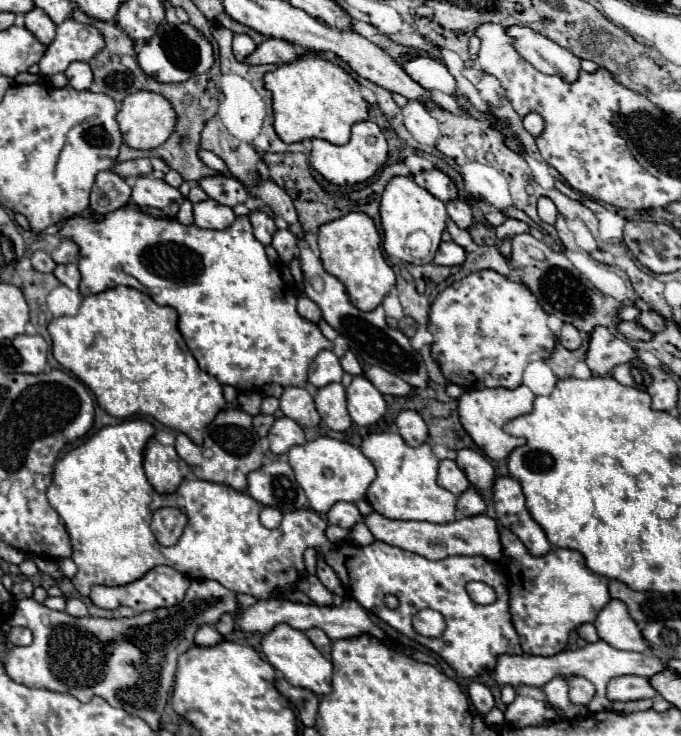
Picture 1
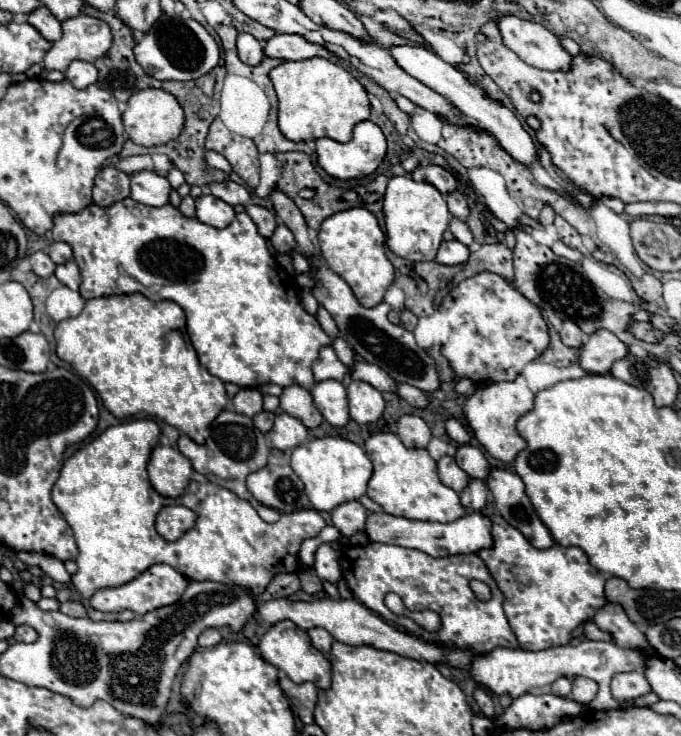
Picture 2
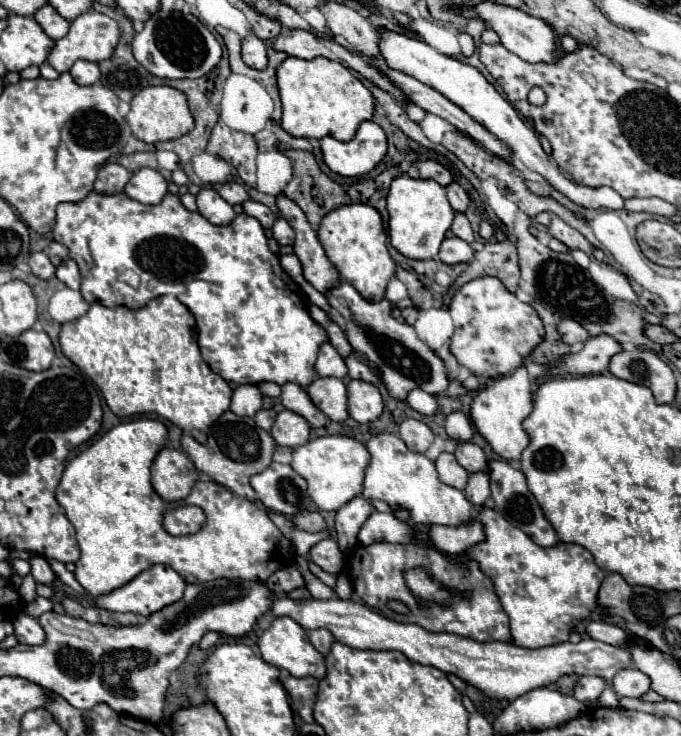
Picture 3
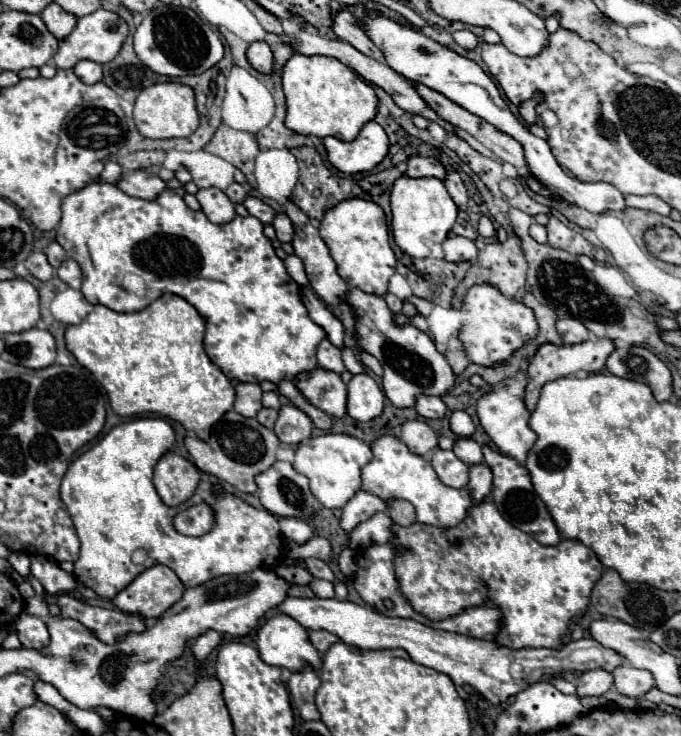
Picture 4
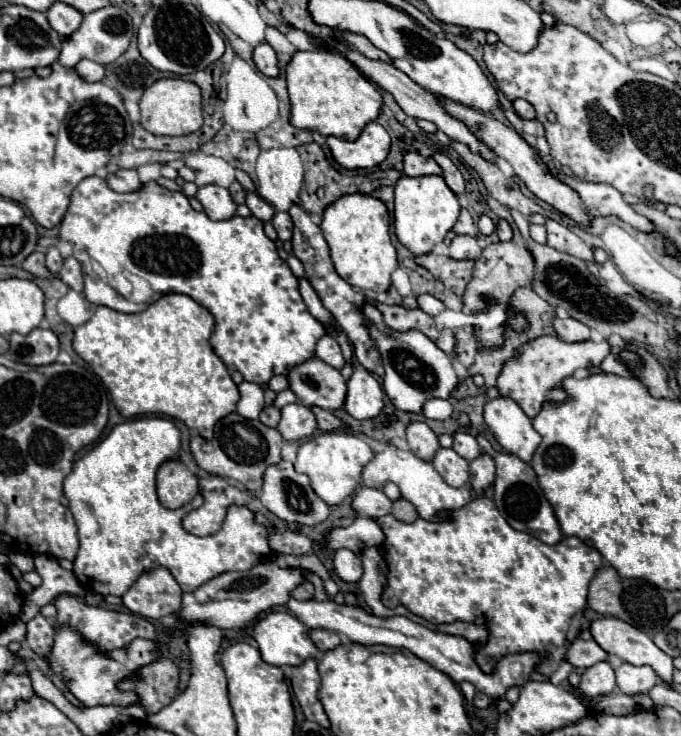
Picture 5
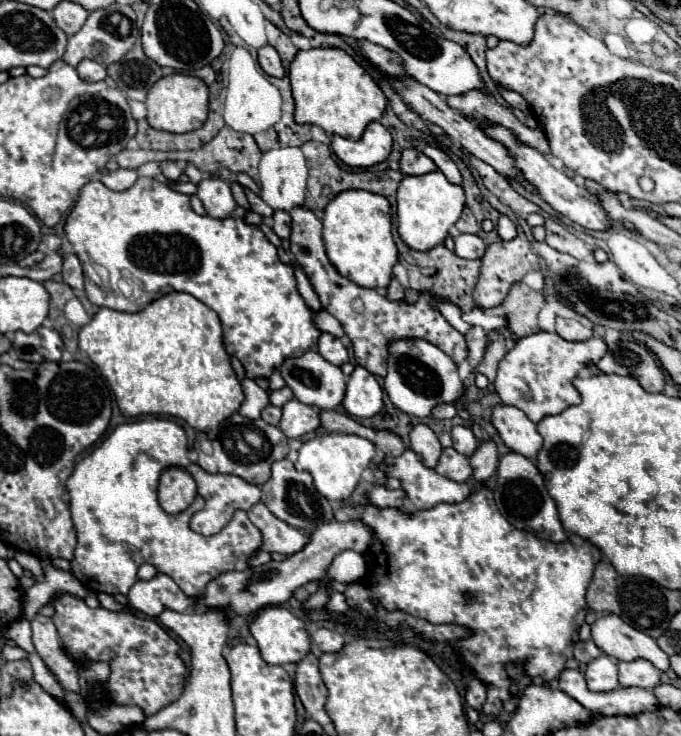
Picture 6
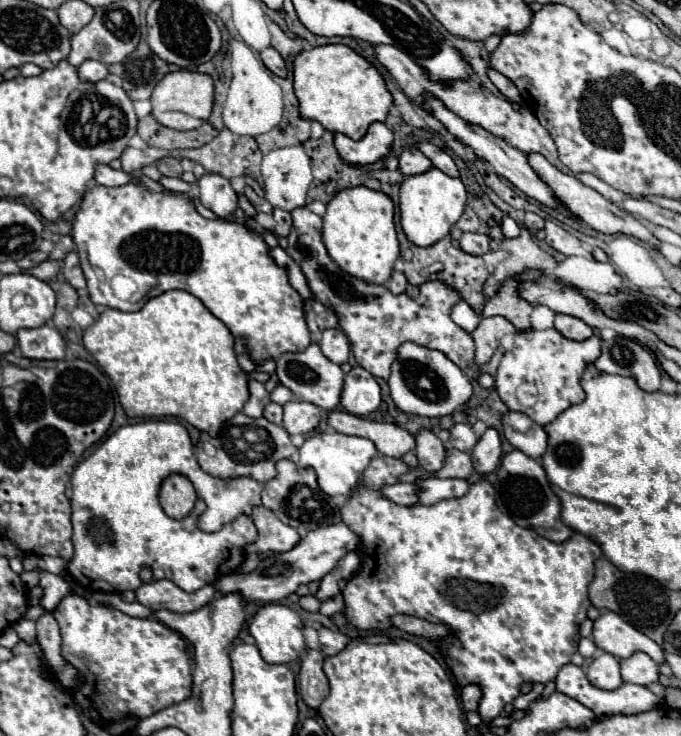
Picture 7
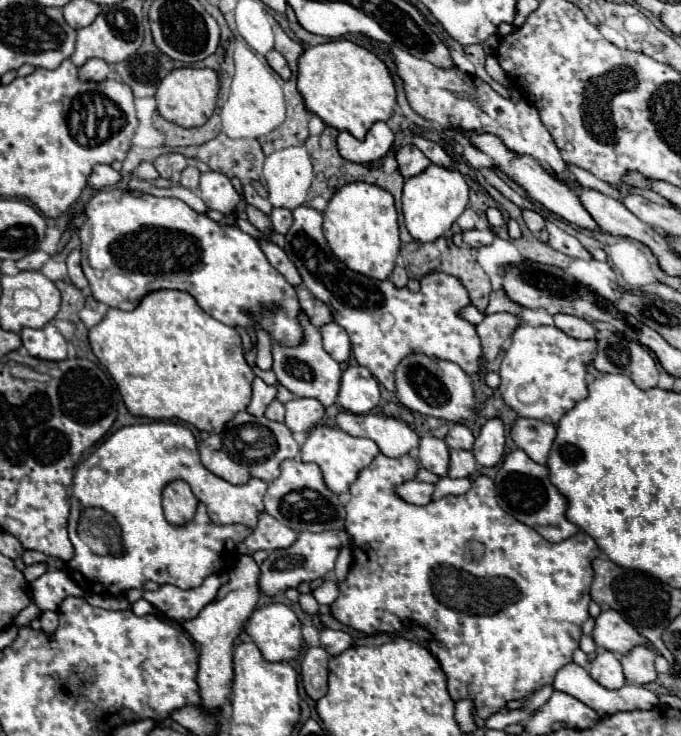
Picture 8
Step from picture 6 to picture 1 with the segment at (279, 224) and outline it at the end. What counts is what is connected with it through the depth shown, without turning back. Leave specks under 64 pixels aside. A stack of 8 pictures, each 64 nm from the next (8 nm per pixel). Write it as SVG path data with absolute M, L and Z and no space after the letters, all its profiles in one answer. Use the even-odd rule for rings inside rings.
M278 230L272 238L272 246L278 252L282 264L290 264L296 256L296 236L290 230Z

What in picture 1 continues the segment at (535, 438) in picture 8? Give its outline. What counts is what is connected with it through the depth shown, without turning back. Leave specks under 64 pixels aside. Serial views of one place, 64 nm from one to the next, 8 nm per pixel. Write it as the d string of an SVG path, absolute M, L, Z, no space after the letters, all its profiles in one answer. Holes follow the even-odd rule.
M520 384L520 388L482 388L482 390L470 390L460 396L458 400L458 412L460 422L464 430L472 436L472 440L484 450L484 454L492 460L506 460L514 448L522 446L524 440L510 436L504 432L504 426L532 410L534 394L526 384Z

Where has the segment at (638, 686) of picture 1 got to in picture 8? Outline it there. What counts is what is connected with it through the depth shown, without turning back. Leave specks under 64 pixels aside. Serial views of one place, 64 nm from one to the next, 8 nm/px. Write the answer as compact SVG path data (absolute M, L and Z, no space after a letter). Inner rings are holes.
M636 646L636 648L632 648L632 652L618 656L628 682L634 682L634 684L654 682L656 674L658 674L654 668L654 656L656 656L656 652L650 650L648 646Z

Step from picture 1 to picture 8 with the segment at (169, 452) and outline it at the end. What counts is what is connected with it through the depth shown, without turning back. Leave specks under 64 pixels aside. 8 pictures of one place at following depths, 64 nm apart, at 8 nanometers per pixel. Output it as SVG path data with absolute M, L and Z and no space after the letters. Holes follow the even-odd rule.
M174 480L162 492L162 506L164 516L172 526L184 526L196 514L198 500L186 482Z

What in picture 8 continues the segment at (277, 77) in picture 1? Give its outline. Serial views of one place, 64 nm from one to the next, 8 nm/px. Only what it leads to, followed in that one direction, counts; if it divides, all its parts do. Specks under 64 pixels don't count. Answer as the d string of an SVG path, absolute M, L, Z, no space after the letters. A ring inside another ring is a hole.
M346 38L312 46L300 56L300 60L298 60L298 90L304 96L306 108L312 114L320 116L332 128L350 132L358 140L364 140L366 132L372 128L374 122L378 122L378 120L388 122L388 118L392 116L394 106L396 106L396 88L394 88L394 80L392 80L392 74L390 74L386 62L378 54L374 54L374 52L366 50L364 46L358 46Z

